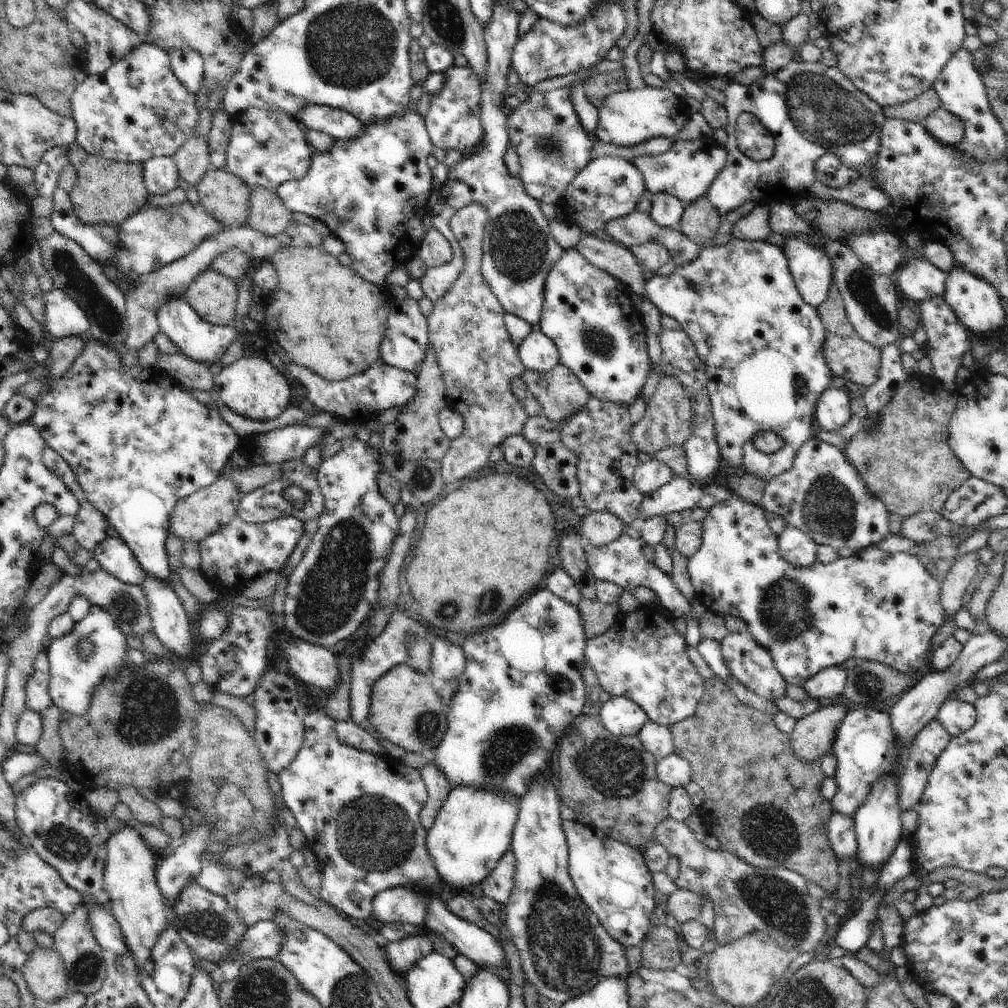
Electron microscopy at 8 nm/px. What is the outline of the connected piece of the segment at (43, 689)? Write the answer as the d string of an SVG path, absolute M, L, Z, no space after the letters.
M45 649L37 654L35 660L35 671L30 677L25 691L27 699L25 706L35 713L40 713L52 706L52 699L49 695L50 665Z

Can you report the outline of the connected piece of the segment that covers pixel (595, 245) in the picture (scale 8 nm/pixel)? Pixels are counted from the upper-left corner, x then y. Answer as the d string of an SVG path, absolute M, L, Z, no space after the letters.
M583 234L575 247L594 266L629 284L635 295L645 297L643 269L627 246L604 235Z

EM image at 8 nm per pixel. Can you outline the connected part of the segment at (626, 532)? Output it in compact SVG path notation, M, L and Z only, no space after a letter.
M630 524L624 527L622 534L615 541L597 547L587 547L585 555L590 572L597 580L619 584L624 591L634 591L638 586L646 586L646 588L650 588L652 592L655 592L656 598L660 600L665 609L669 610L674 620L680 616L685 618L688 613L691 613L689 600L676 589L671 576L664 574L659 568L656 568L654 563L646 560L642 550L644 544L640 535L638 525Z

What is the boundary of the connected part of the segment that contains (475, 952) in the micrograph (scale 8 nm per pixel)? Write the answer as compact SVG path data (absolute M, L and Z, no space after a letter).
M322 709L310 712L305 718L305 739L300 752L294 762L278 774L284 802L293 812L297 826L306 835L308 848L316 855L318 867L324 874L316 893L318 898L336 907L347 918L366 920L372 914L373 898L386 889L412 887L413 891L431 890L431 895L427 896L427 915L423 922L426 932L439 934L457 950L458 955L475 962L480 969L496 973L508 984L511 972L499 940L451 913L440 899L441 878L426 846L428 830L419 821L420 811L427 801L427 786L421 770L406 766L390 755L374 754L340 744L336 738L335 722Z

